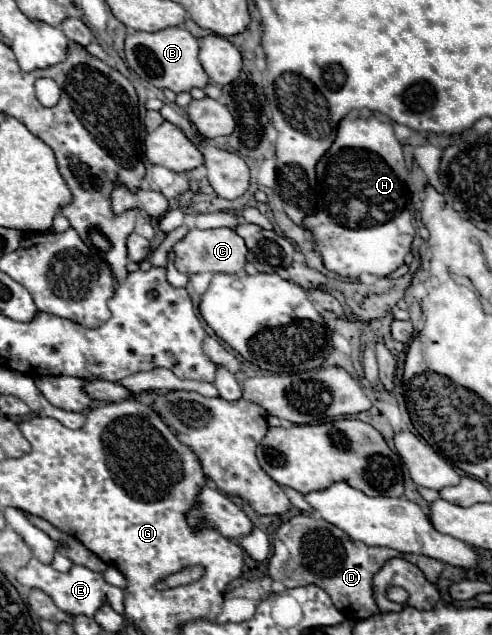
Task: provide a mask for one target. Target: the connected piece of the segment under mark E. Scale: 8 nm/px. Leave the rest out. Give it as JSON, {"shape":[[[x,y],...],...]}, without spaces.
{"shape":[[[32,559],[24,569],[18,571],[18,581],[26,587],[36,587],[36,589],[42,589],[46,591],[56,605],[60,605],[60,609],[64,609],[66,613],[70,615],[86,615],[86,617],[94,617],[94,613],[110,599],[110,607],[124,615],[124,597],[126,597],[126,589],[120,589],[120,587],[114,587],[110,585],[102,573],[96,573],[92,569],[86,569],[86,567],[80,567],[80,565],[74,565],[68,573],[58,573],[56,569],[52,569],[50,565],[44,565],[36,559]]]}

